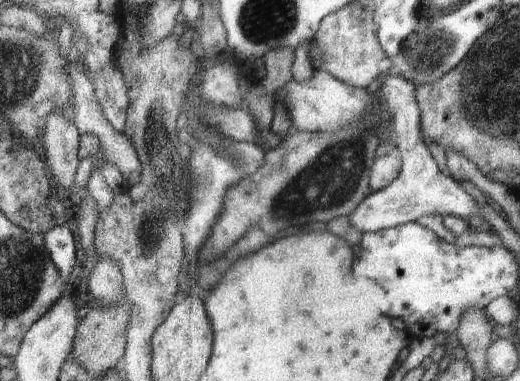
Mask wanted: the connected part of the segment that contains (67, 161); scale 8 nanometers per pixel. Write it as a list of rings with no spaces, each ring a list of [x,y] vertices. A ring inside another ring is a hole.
[[[51,112],[46,118],[43,129],[42,149],[47,152],[47,160],[49,160],[50,174],[52,182],[56,188],[64,188],[65,190],[73,189],[75,173],[80,162],[79,147],[80,134],[72,120],[65,120],[63,113]]]

